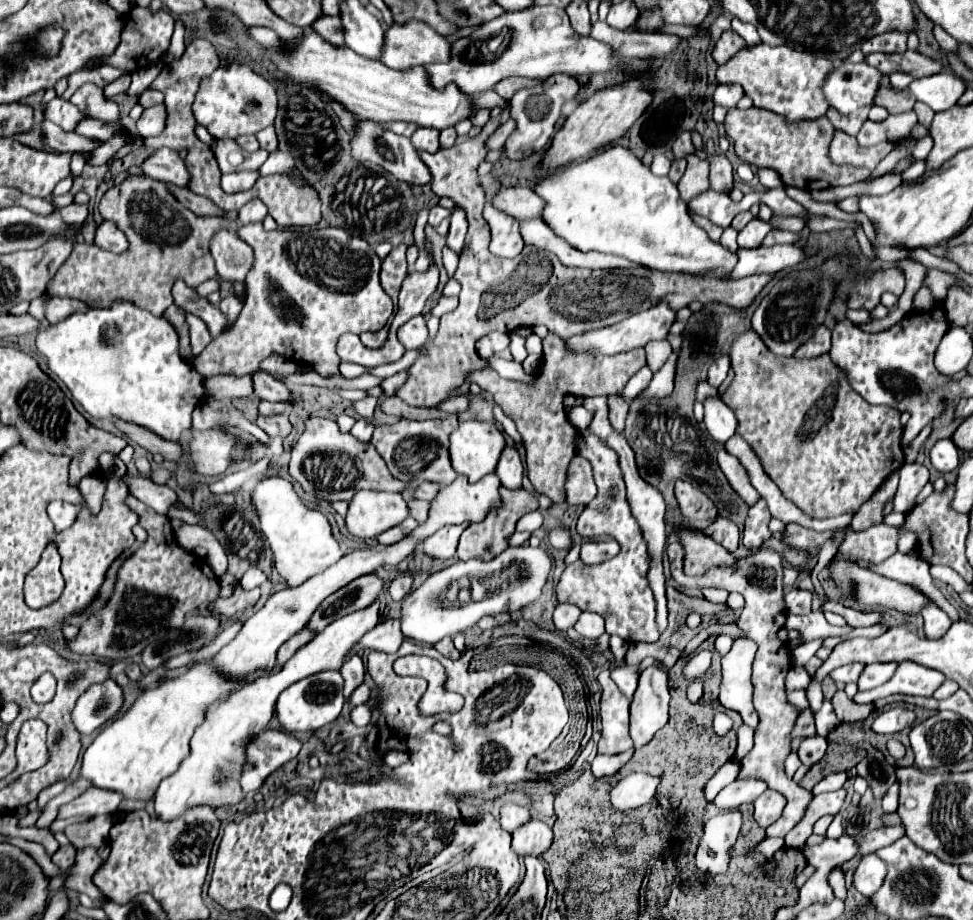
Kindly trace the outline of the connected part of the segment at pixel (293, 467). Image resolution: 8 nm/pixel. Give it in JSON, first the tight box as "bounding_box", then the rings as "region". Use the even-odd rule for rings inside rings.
{"bounding_box":[289,417,409,501],"region":[[[309,417],[305,421],[305,431],[291,449],[289,473],[307,493],[325,501],[351,501],[361,489],[403,493],[409,487],[409,483],[399,481],[389,473],[371,441],[363,443],[351,433],[343,433],[339,425],[327,417]]]}

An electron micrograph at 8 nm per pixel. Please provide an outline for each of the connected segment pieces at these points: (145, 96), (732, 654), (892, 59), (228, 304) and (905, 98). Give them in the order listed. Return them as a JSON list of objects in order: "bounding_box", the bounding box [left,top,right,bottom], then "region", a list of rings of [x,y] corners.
[{"bounding_box":[139,89,163,107],"region":[[[147,89],[139,95],[139,103],[143,107],[151,107],[151,105],[157,105],[157,103],[163,103],[163,93],[161,91],[155,91],[155,89]]]},{"bounding_box":[719,639,757,727],"region":[[[735,639],[729,653],[721,659],[723,681],[719,703],[725,709],[733,709],[743,717],[743,723],[755,727],[757,713],[751,703],[751,663],[757,645],[751,639]]]},{"bounding_box":[865,49,941,79],"region":[[[907,49],[905,53],[895,53],[895,55],[871,53],[871,55],[865,55],[865,63],[881,69],[885,75],[897,71],[897,73],[909,73],[915,79],[941,71],[939,61],[933,61],[933,59],[929,59],[917,51],[911,51],[911,49]]]},{"bounding_box":[219,295,243,319],"region":[[[229,295],[229,297],[225,297],[225,299],[219,303],[219,309],[225,311],[227,317],[233,317],[233,319],[235,319],[235,317],[241,313],[241,309],[243,309],[243,301],[241,301],[239,297],[235,297],[235,295]]]},{"bounding_box":[877,87,913,115],"region":[[[883,87],[877,93],[877,105],[883,105],[891,115],[901,115],[913,109],[913,99],[909,97],[909,93],[899,93],[893,87]]]}]

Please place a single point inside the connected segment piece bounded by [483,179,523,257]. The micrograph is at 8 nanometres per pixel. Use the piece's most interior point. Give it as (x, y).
(506, 241)

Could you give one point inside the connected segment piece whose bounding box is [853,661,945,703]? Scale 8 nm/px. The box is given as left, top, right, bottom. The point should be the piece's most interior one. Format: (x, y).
(911, 679)

